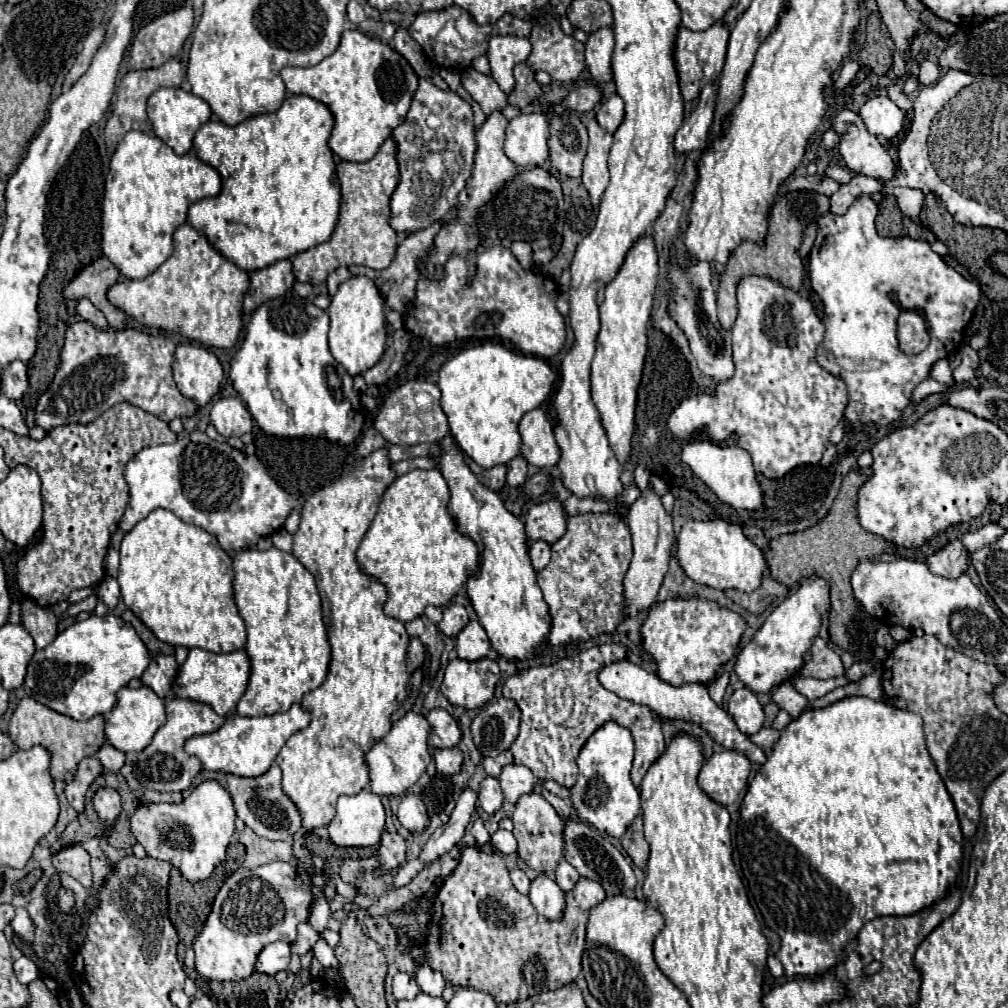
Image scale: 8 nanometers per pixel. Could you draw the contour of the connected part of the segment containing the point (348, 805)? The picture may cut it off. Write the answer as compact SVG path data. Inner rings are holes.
M368 789L352 797L340 797L328 833L332 843L340 847L376 847L384 833L384 807L380 797Z

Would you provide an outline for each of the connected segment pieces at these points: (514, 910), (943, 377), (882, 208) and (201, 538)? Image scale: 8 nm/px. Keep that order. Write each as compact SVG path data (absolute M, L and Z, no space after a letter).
M466 847L456 871L444 881L428 925L428 935L424 945L416 945L406 937L404 931L398 933L398 941L410 947L410 957L426 957L428 965L438 969L446 983L454 987L474 987L482 993L494 997L496 1005L510 1005L524 1001L542 991L552 991L572 983L580 975L580 961L584 951L584 935L588 911L606 897L602 885L588 877L580 877L572 891L566 893L566 909L560 921L550 921L534 909L526 895L520 895L510 881L508 869L502 865L498 853L484 853L478 847Z
M946 359L936 361L930 369L930 377L936 379L938 383L952 383L952 369L950 369L948 361Z
M884 195L880 199L876 229L882 237L912 237L912 239L922 239L922 241L928 241L928 243L936 241L936 237L930 229L916 225L910 217L906 217L898 209L894 195Z
M154 509L124 535L120 545L118 583L126 607L160 641L174 647L198 647L210 653L232 653L244 649L244 621L240 615L236 615L236 605L232 603L232 559L218 547L214 535L208 535L196 525L180 521L176 515L172 515L172 511Z

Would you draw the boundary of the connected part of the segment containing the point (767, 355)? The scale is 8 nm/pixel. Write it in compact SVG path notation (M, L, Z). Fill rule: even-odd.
M746 275L740 279L738 283L738 289L736 289L736 299L738 299L738 319L732 327L732 359L734 359L734 375L726 381L718 381L714 385L714 393L702 393L702 395L696 395L692 399L684 399L680 403L680 407L670 415L668 419L668 427L670 431L680 437L680 439L690 439L694 437L698 431L702 431L708 439L712 439L714 443L718 441L724 441L728 439L728 435L736 433L738 435L738 447L746 449L750 455L752 455L752 463L754 463L754 469L756 473L762 473L764 477L768 479L780 479L784 477L788 471L792 471L794 467L798 465L816 465L820 459L822 459L822 453L826 449L826 443L830 439L830 433L832 429L838 425L838 421L842 419L844 411L846 411L846 405L848 405L848 389L846 389L846 383L840 375L832 375L830 371L826 371L818 361L816 361L816 351L820 347L820 343L824 341L824 325L822 321L818 319L816 311L814 311L814 305L810 303L808 297L800 295L798 291L790 289L790 287L784 287L782 283L778 283L776 279L770 279L770 277L762 277L762 275Z

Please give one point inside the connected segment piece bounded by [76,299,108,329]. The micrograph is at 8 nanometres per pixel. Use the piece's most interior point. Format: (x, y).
(85, 309)

